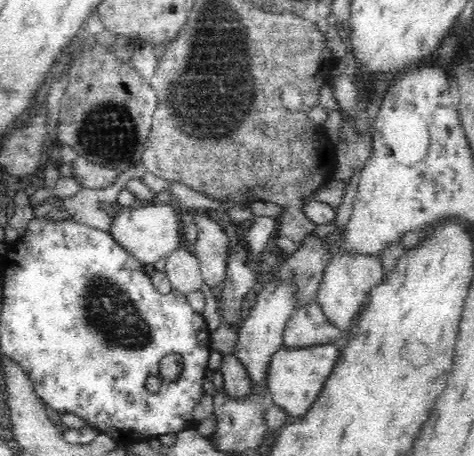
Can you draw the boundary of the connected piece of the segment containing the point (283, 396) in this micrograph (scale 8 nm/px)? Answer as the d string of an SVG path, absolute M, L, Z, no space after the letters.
M333 343L296 348L280 345L280 348L270 358L269 372L266 376L266 393L268 393L270 405L274 404L274 406L282 408L292 418L303 417L320 394L325 380L332 372L336 358L340 356L340 349Z

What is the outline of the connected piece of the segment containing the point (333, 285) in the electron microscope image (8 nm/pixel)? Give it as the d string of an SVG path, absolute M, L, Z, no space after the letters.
M339 249L325 264L318 288L317 302L325 316L342 331L350 330L354 316L368 302L368 295L374 286L378 286L384 276L383 262L378 255L366 255Z

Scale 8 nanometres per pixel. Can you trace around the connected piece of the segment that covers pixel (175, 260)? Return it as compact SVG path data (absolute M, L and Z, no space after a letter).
M178 248L167 254L164 272L170 280L172 290L184 295L200 291L203 276L199 261L188 250Z

